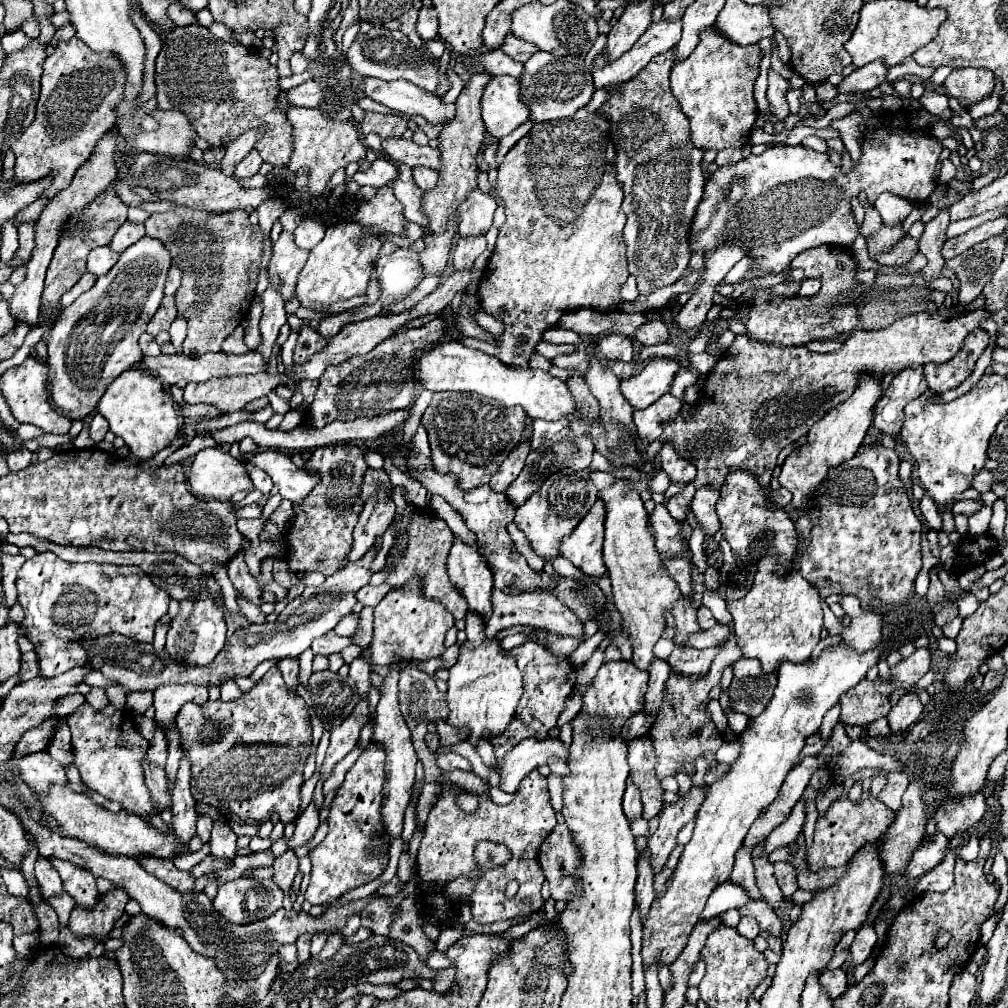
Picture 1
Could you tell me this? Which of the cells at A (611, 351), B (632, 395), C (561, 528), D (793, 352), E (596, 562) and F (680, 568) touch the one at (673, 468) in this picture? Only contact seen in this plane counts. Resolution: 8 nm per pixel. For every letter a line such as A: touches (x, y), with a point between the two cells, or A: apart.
A: apart
B: apart
C: apart
D: touches (683, 457)
E: apart
F: apart

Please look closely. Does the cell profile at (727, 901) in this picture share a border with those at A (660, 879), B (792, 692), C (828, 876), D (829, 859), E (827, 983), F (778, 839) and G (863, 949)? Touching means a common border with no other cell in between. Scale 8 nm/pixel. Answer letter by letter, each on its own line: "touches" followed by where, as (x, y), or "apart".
A: apart
B: touches (709, 896)
C: apart
D: apart
E: apart
F: apart
G: apart

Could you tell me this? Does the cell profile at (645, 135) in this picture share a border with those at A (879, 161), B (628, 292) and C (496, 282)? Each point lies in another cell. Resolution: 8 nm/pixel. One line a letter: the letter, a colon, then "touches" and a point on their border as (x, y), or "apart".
A: touches (695, 215)
B: touches (636, 283)
C: touches (621, 187)

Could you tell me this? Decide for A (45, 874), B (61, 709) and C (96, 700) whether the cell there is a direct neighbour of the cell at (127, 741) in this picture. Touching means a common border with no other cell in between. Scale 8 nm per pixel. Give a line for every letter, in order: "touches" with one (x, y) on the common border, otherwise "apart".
A: apart
B: touches (73, 708)
C: touches (93, 707)

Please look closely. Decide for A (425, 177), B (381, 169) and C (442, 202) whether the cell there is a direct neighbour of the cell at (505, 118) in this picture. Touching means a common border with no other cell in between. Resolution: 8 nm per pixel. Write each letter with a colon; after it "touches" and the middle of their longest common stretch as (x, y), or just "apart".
A: apart
B: apart
C: touches (480, 107)

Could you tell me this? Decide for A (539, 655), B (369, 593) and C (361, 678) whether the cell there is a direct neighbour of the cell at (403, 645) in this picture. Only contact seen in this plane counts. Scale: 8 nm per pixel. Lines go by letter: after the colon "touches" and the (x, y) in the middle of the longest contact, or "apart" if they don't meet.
A: apart
B: touches (383, 597)
C: touches (370, 652)

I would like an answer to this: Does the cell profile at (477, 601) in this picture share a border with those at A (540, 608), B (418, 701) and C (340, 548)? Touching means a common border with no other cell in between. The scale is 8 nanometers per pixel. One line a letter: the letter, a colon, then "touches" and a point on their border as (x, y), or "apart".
A: touches (491, 605)
B: apart
C: apart

